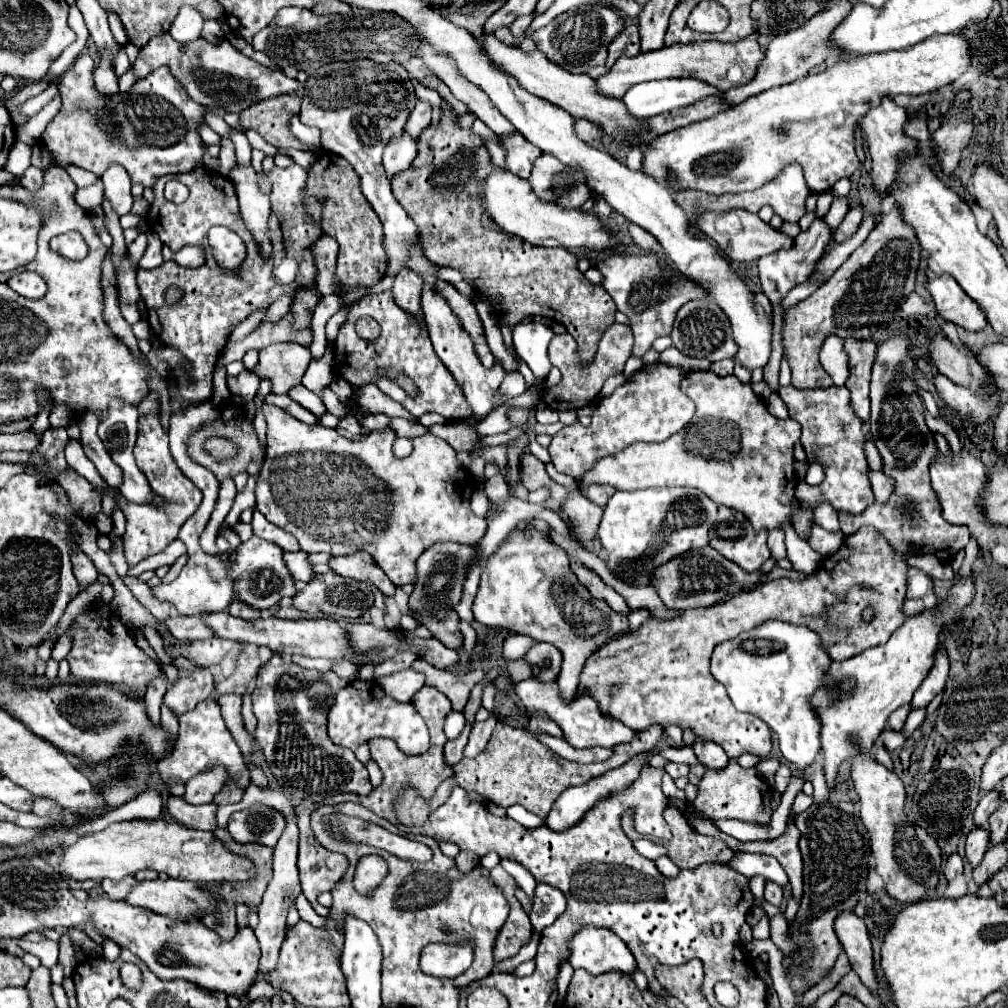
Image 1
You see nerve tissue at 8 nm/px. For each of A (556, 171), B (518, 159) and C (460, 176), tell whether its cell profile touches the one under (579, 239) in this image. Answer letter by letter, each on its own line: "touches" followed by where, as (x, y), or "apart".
A: touches (548, 201)
B: touches (515, 174)
C: touches (501, 227)

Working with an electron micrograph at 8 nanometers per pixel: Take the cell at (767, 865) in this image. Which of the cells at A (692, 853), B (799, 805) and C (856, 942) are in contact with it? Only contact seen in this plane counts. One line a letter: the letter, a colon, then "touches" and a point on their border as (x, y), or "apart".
A: touches (728, 859)
B: apart
C: apart

